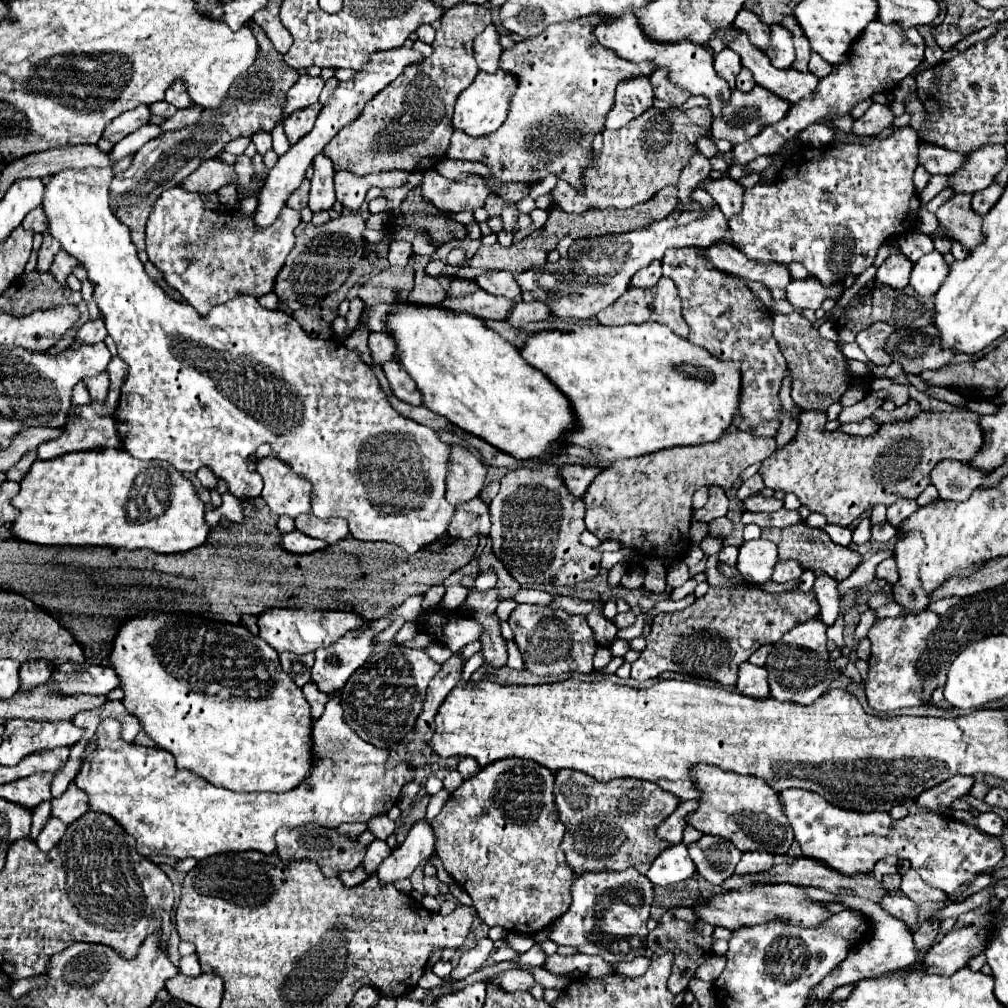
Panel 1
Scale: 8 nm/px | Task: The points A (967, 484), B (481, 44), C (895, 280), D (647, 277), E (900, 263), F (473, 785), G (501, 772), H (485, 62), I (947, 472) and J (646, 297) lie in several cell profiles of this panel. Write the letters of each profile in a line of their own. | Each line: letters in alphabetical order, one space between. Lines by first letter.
A I
B H
C E
D
F G
J

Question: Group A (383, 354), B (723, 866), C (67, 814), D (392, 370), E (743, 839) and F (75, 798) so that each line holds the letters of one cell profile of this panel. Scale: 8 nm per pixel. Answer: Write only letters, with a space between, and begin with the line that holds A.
A
B
C F
D
E

